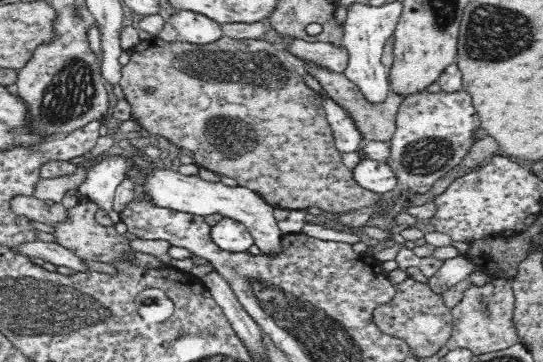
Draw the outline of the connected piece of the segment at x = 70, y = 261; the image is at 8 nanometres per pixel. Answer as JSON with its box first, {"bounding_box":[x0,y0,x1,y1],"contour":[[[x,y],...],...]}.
{"bounding_box":[19,241,89,273],"contour":[[[31,241],[31,243],[23,243],[19,245],[19,252],[22,255],[27,255],[29,258],[41,258],[45,262],[52,263],[55,266],[68,267],[76,272],[89,273],[89,268],[85,261],[77,257],[75,253],[65,249],[58,243],[43,243],[43,241]]]}

